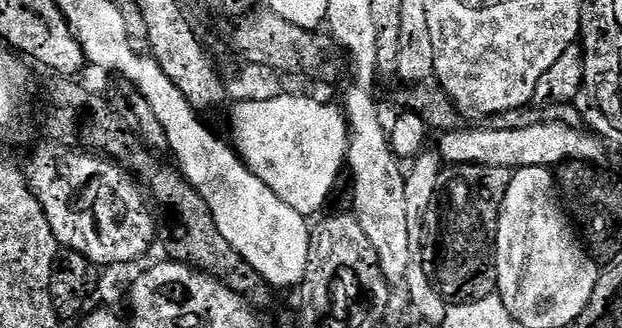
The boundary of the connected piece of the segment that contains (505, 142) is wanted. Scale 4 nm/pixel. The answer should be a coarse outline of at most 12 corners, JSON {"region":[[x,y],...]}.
{"region":[[564,124],[442,133],[444,165],[551,168],[605,144]]}

